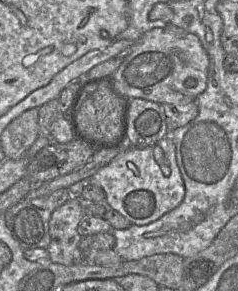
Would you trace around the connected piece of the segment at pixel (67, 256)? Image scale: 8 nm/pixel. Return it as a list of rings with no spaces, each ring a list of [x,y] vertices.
[[[74,195],[53,212],[49,222],[48,260],[63,265],[85,262],[81,260],[79,252],[83,237],[78,232],[79,223],[84,217],[83,201]]]

